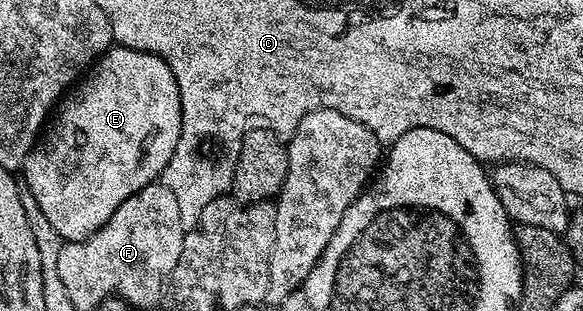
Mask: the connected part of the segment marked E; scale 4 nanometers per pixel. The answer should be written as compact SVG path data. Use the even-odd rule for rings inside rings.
M112 46L62 97L25 158L21 180L33 190L37 206L64 242L84 240L113 218L125 198L162 177L173 150L177 150L177 138L181 138L181 94L173 70L152 52Z

